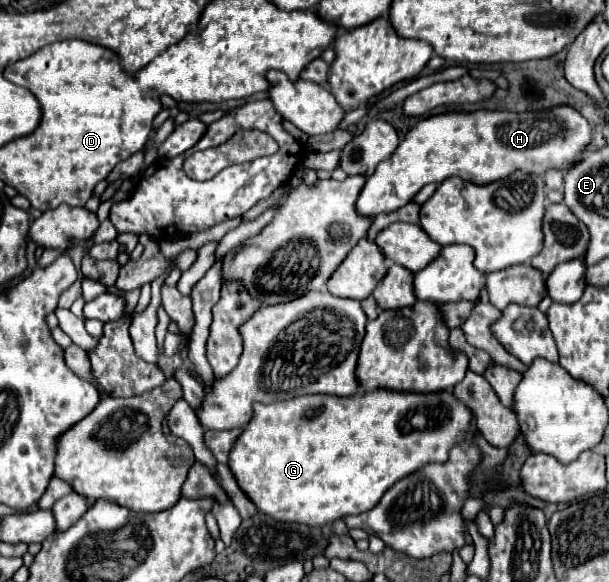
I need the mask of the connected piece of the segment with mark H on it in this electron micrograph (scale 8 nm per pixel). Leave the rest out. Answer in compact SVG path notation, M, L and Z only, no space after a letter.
M555 107L555 111L539 111L539 113L535 113L535 115L531 115L531 113L527 113L527 115L511 115L509 111L485 111L485 109L475 111L475 113L441 113L441 115L431 115L431 117L421 119L421 121L405 135L405 139L403 139L401 145L395 149L395 153L393 153L389 159L381 161L381 163L377 165L375 173L373 173L371 177L367 177L367 181L365 181L365 185L363 185L361 193L359 193L359 199L357 199L357 203L355 203L355 211L357 211L359 215L363 215L363 217L375 217L375 215L379 215L379 213L391 213L391 211L395 211L395 209L407 205L409 201L413 201L413 197L421 191L423 185L427 185L427 183L441 183L443 179L453 177L453 175L457 175L457 177L461 177L461 179L471 179L471 183L491 183L491 181L495 181L495 179L507 177L507 175L513 173L515 169L523 169L523 171L527 171L527 173L545 173L545 169L563 169L563 171L567 171L567 167L573 165L575 159L579 159L579 157L583 155L583 149L585 149L585 145L587 145L589 141L591 141L591 127L589 127L587 119L583 119L583 115L571 111L571 107Z

